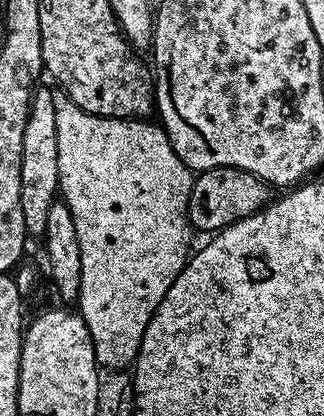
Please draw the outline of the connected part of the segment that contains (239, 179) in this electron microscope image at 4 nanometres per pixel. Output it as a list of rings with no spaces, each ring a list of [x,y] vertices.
[[[215,167],[199,172],[192,180],[192,192],[188,202],[188,221],[193,228],[207,233],[222,231],[224,228],[258,213],[274,198],[274,191],[254,173],[237,167]]]

